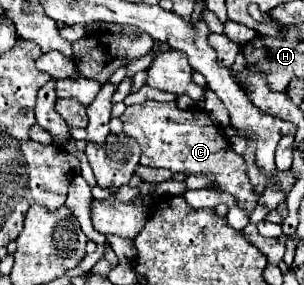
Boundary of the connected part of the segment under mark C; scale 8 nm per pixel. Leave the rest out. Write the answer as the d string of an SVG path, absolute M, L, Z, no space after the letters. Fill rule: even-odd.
M146 100L142 104L128 106L120 120L124 124L124 134L134 138L142 148L140 164L150 168L168 168L170 172L210 176L212 178L210 186L234 196L238 208L246 212L256 210L260 194L252 190L252 182L246 172L246 162L232 150L228 140L224 142L222 128L212 122L206 110L202 108L180 110L176 102Z

